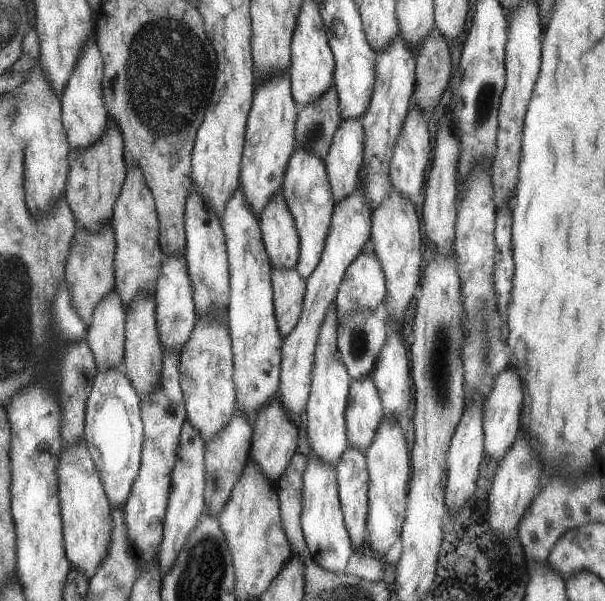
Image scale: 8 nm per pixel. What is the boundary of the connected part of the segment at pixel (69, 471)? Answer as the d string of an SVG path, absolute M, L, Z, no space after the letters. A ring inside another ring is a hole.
M85 440L62 449L57 473L63 541L67 559L73 569L85 573L85 577L90 580L95 575L97 567L101 565L101 561L105 561L109 553L113 519L111 519L110 501L105 495L101 477L95 469L95 462L87 449Z

